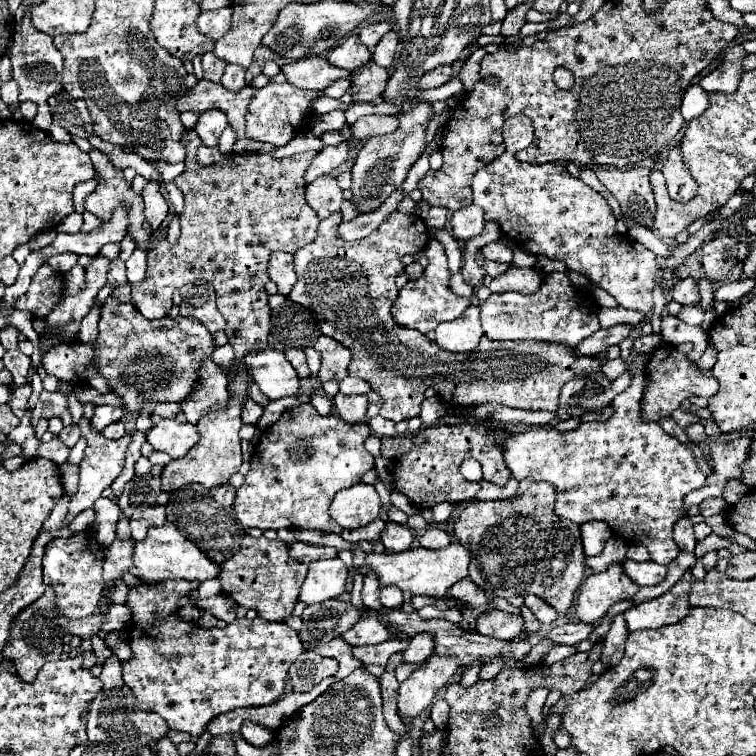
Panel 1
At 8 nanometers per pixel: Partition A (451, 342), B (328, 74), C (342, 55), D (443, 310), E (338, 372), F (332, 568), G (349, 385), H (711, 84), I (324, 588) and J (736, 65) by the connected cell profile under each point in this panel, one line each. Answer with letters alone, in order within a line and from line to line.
A
B
C
D
E
F I
G
H J

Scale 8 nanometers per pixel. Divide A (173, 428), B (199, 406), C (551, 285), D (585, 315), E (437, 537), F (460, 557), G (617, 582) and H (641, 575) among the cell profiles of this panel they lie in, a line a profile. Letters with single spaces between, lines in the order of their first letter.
A
B
C D
E
F
G
H

